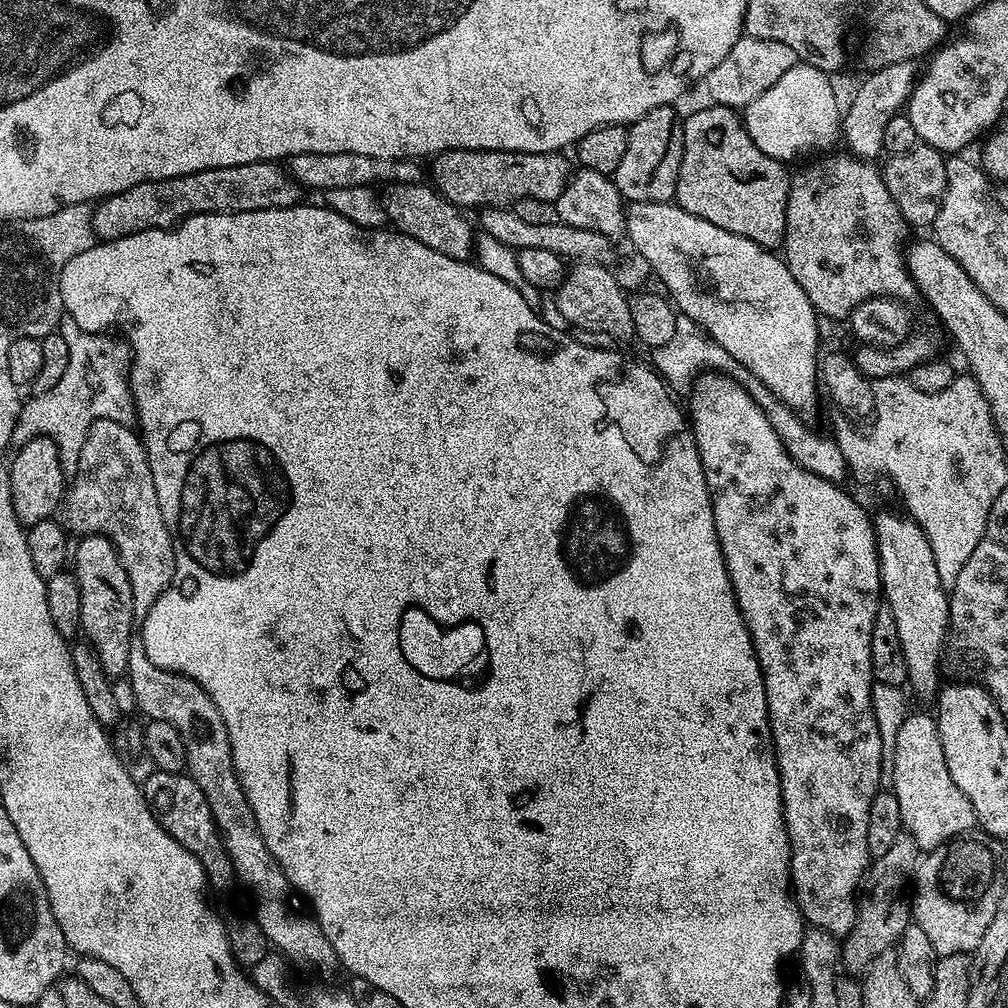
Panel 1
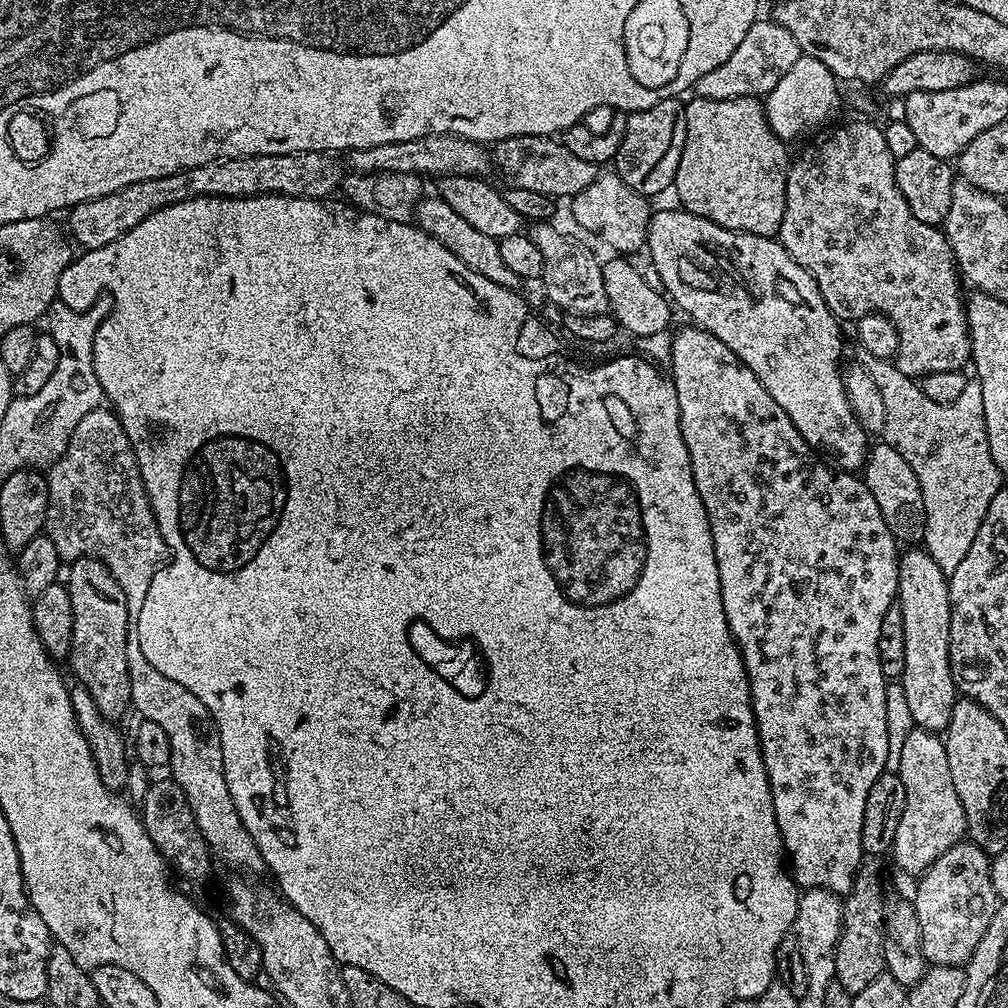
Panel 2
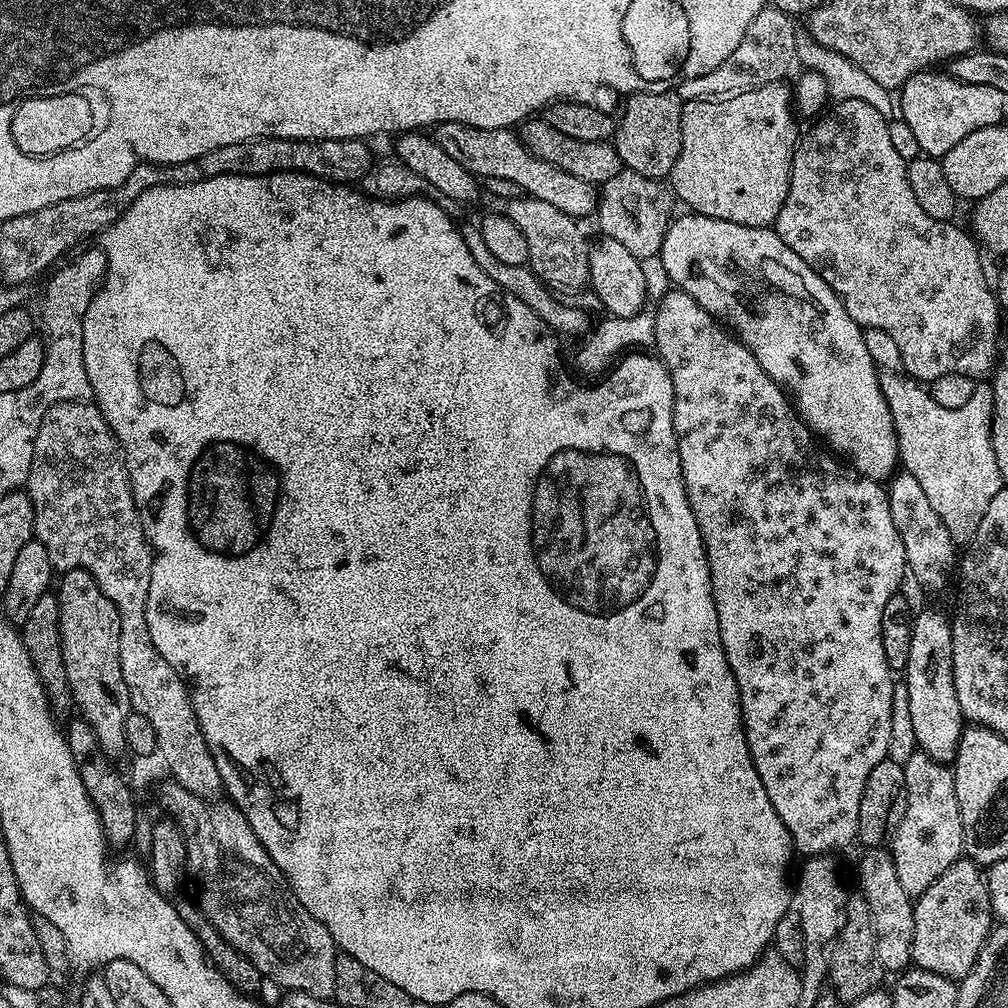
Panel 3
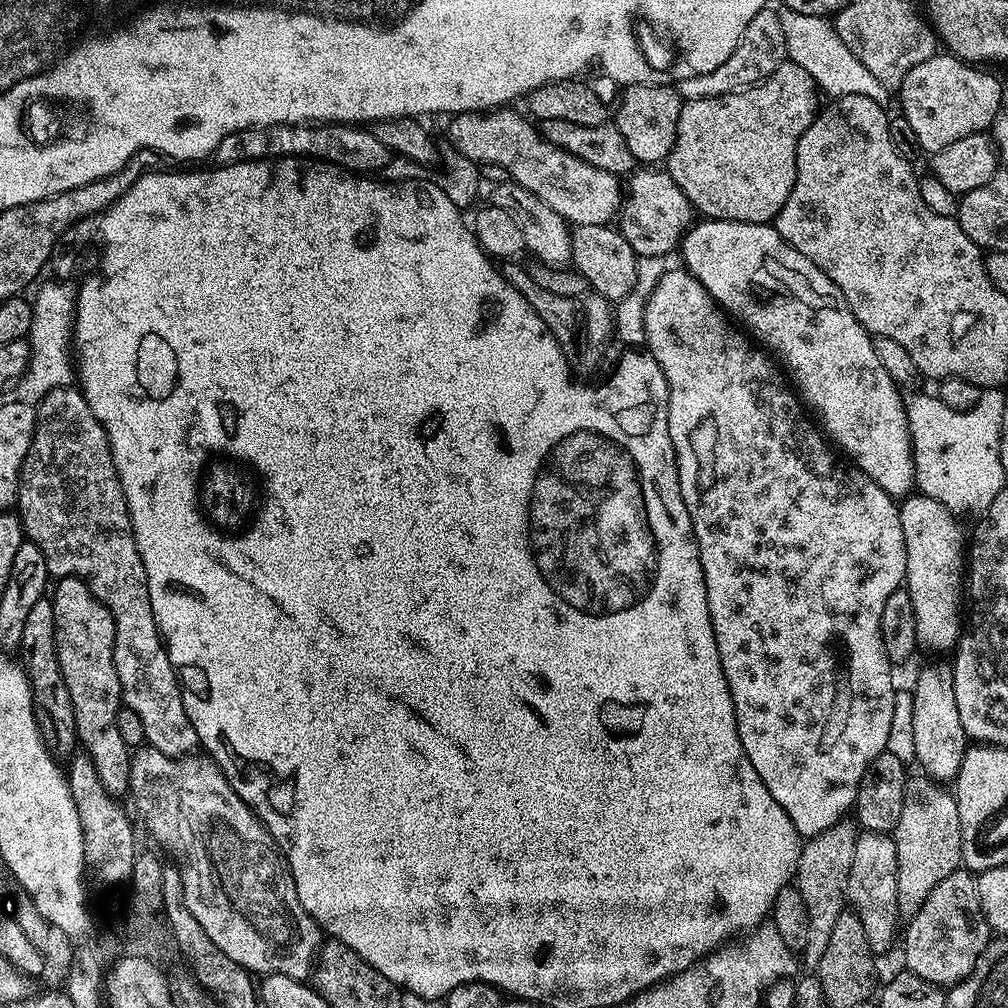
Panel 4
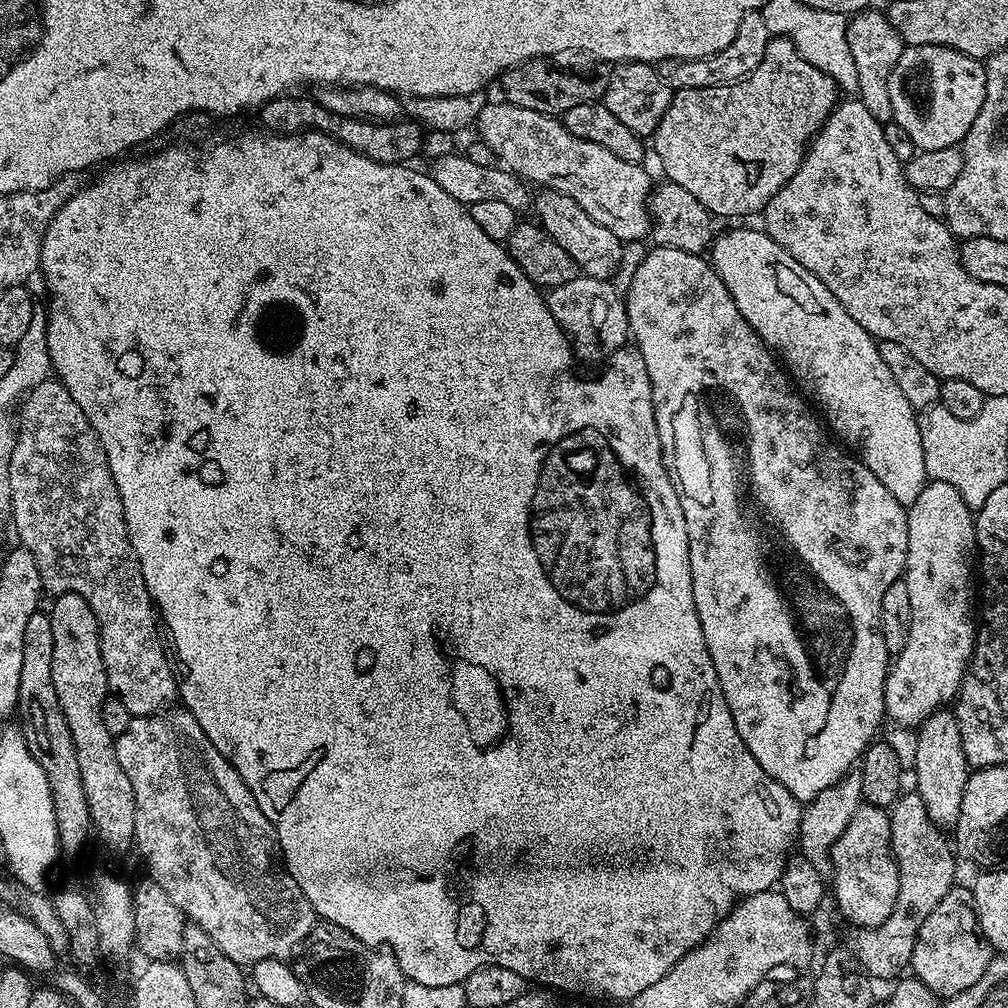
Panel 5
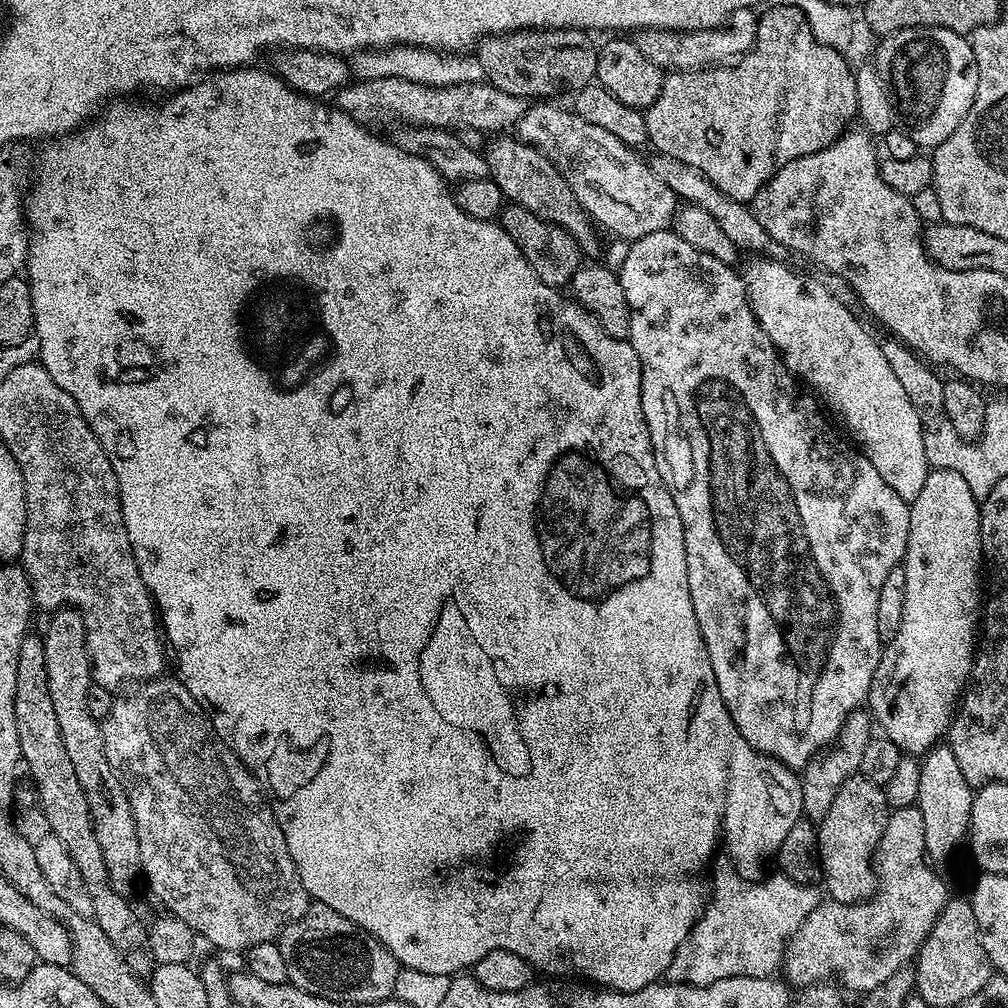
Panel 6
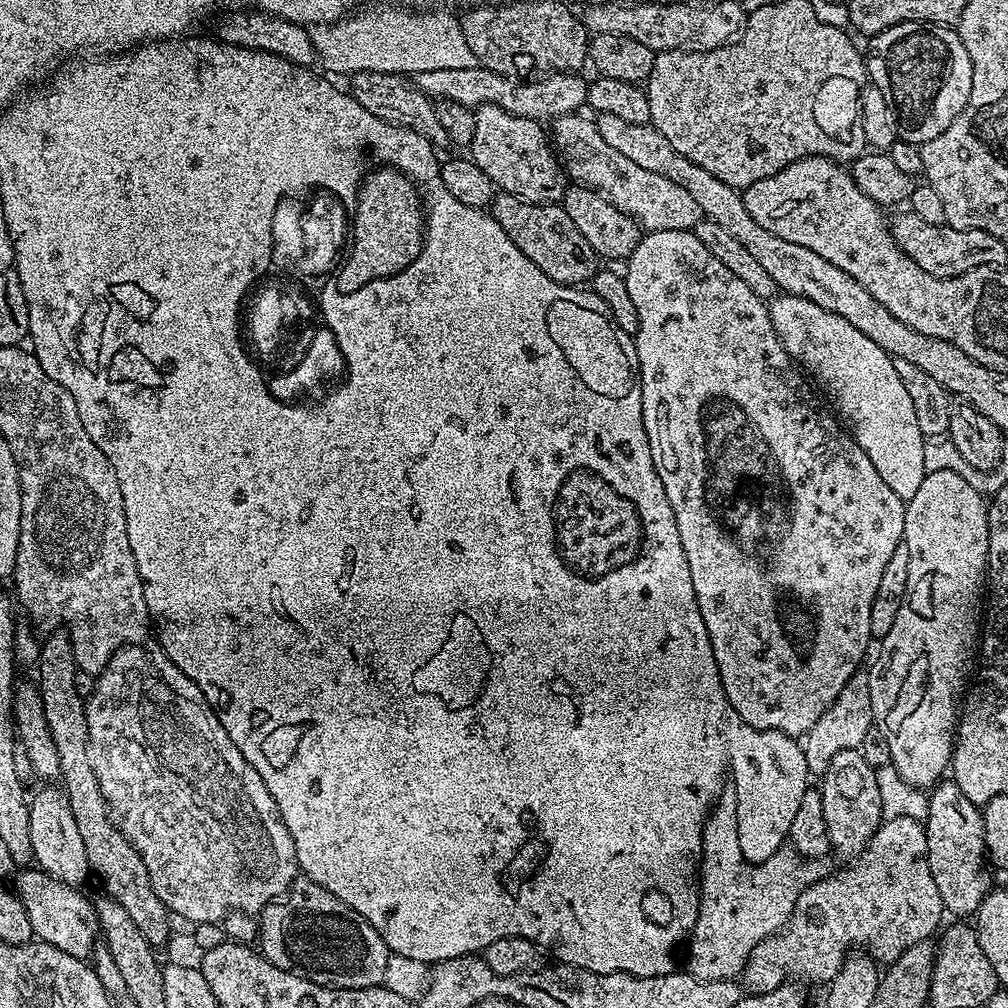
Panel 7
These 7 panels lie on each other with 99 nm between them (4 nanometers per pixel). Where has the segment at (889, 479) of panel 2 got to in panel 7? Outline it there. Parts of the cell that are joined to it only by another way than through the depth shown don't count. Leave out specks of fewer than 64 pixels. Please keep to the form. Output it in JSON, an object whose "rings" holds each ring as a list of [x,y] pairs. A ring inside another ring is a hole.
{"rings":[[[938,470],[925,475],[922,486],[918,486],[918,494],[914,494],[914,498],[906,501],[904,513],[906,514],[906,522],[904,523],[902,543],[908,548],[910,554],[910,578],[906,586],[904,601],[898,610],[898,618],[894,618],[894,626],[890,626],[890,634],[886,634],[879,641],[880,653],[877,654],[872,668],[867,669],[868,693],[870,694],[870,706],[872,707],[875,727],[880,728],[882,734],[886,734],[886,742],[890,742],[890,754],[892,755],[894,770],[898,770],[898,774],[902,774],[902,778],[910,786],[928,790],[940,783],[952,763],[958,709],[961,707],[962,693],[965,691],[966,681],[969,679],[968,663],[971,660],[973,663],[978,652],[978,617],[982,612],[982,593],[986,588],[986,573],[988,571],[988,504],[982,493],[974,490],[974,486],[970,486],[970,482],[966,482],[966,478],[962,478],[962,474],[954,474],[954,470]]]}

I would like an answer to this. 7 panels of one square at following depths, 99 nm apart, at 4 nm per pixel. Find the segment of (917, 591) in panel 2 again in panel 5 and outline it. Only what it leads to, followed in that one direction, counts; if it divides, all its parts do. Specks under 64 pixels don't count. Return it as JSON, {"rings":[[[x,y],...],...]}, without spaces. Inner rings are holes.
{"rings":[[[941,710],[927,716],[918,728],[918,754],[916,755],[916,784],[914,790],[926,802],[926,814],[941,830],[959,825],[962,814],[962,794],[966,790],[966,782],[970,769],[966,762],[966,754],[962,750],[962,734],[958,730],[955,711]]]}

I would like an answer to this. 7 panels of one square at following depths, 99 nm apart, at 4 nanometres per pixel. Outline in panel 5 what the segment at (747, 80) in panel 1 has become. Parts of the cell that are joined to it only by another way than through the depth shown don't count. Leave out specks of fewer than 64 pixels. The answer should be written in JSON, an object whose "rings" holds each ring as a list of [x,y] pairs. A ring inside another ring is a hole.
{"rings":[[[760,10],[746,14],[742,18],[742,26],[738,26],[738,34],[726,50],[701,60],[662,60],[658,67],[662,78],[672,89],[694,90],[695,88],[709,88],[723,84],[736,84],[752,75],[762,58],[766,54],[766,46],[770,39],[769,32],[763,22]]]}

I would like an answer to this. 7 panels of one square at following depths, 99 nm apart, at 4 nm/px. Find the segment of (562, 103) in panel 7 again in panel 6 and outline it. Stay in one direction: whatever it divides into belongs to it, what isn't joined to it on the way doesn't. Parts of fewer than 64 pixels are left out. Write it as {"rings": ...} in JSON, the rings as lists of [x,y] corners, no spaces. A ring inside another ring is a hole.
{"rings":[[[382,78],[381,80],[365,80],[364,92],[355,92],[351,86],[339,93],[339,107],[353,116],[360,124],[376,126],[379,120],[405,120],[411,126],[422,128],[447,128],[459,130],[473,128],[485,134],[504,134],[515,129],[522,118],[526,107],[525,97],[506,94],[506,90],[498,90],[494,85],[481,82],[478,84],[451,84],[445,88],[429,88],[427,84],[399,80],[398,78]]]}

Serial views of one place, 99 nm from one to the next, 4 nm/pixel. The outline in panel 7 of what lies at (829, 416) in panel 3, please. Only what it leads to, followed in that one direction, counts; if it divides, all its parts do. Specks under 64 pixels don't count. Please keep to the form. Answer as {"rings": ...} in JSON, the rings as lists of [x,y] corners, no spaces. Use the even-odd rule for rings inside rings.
{"rings":[[[777,295],[771,301],[768,313],[784,349],[817,385],[820,383],[828,391],[835,415],[858,442],[858,446],[866,450],[866,458],[874,462],[874,470],[878,470],[882,482],[886,482],[886,486],[890,486],[890,490],[894,490],[894,494],[898,494],[898,498],[902,498],[905,502],[914,498],[914,494],[918,494],[918,486],[922,486],[926,475],[922,462],[922,450],[926,438],[922,430],[918,430],[918,414],[914,414],[914,402],[910,402],[910,394],[906,386],[902,386],[898,370],[894,370],[893,357],[889,356],[886,350],[882,350],[878,342],[866,338],[862,330],[850,326],[846,318],[830,314],[830,310],[822,310],[822,306],[816,306],[814,302],[801,296]]]}

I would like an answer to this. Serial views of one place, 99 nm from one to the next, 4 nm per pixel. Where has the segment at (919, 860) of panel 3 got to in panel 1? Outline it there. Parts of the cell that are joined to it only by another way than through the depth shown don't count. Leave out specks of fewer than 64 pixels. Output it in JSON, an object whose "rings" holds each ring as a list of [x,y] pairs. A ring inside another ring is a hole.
{"rings":[[[913,711],[906,718],[906,722],[902,722],[902,727],[898,730],[898,742],[894,742],[894,750],[890,753],[890,764],[892,760],[892,784],[890,790],[898,798],[898,810],[902,810],[902,822],[904,823],[903,831],[914,838],[914,842],[922,850],[931,850],[942,846],[947,840],[953,840],[956,836],[962,836],[966,832],[971,832],[977,827],[976,815],[974,814],[974,806],[970,806],[970,798],[966,798],[966,794],[962,794],[962,790],[958,790],[958,786],[954,786],[954,778],[950,778],[950,770],[946,770],[946,754],[942,754],[942,738],[938,734],[938,726],[936,725],[935,715],[924,712]]]}

